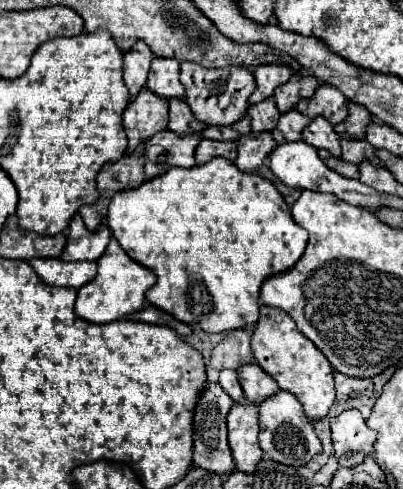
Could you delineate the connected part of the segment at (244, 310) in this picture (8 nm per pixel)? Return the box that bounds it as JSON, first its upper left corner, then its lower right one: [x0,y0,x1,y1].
[108,157,308,333]

